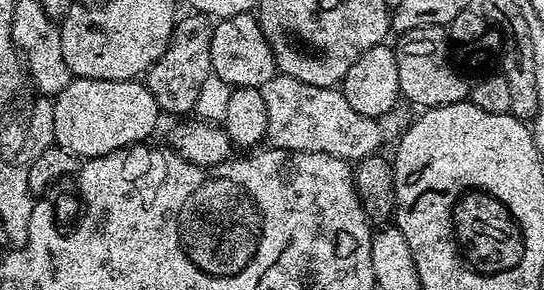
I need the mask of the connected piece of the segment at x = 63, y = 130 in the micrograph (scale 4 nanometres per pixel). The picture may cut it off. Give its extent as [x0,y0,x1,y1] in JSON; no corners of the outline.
[53,78,159,158]

